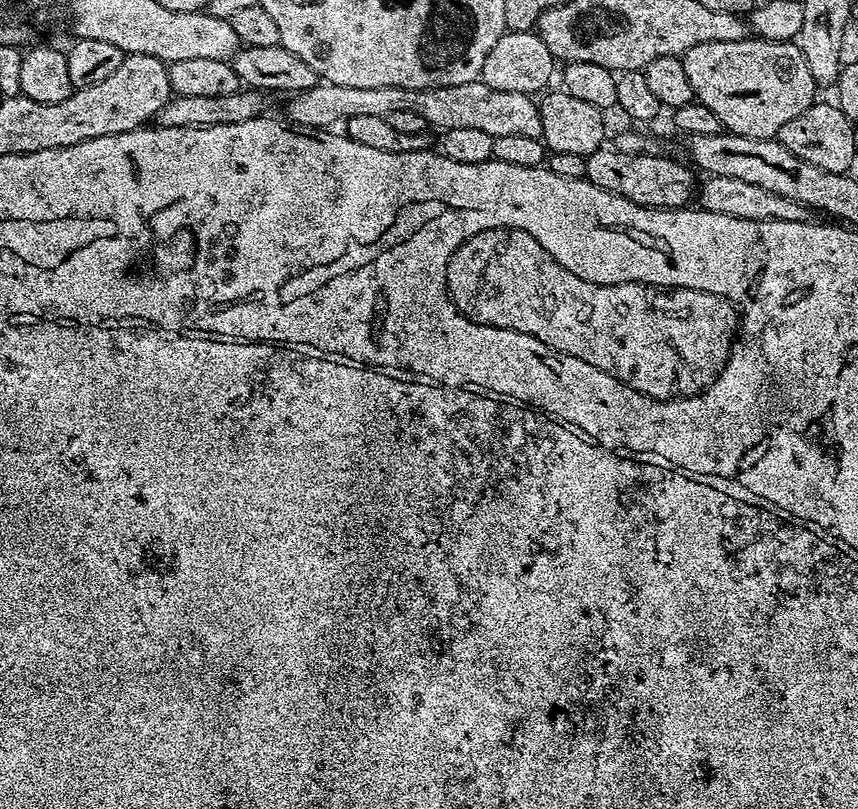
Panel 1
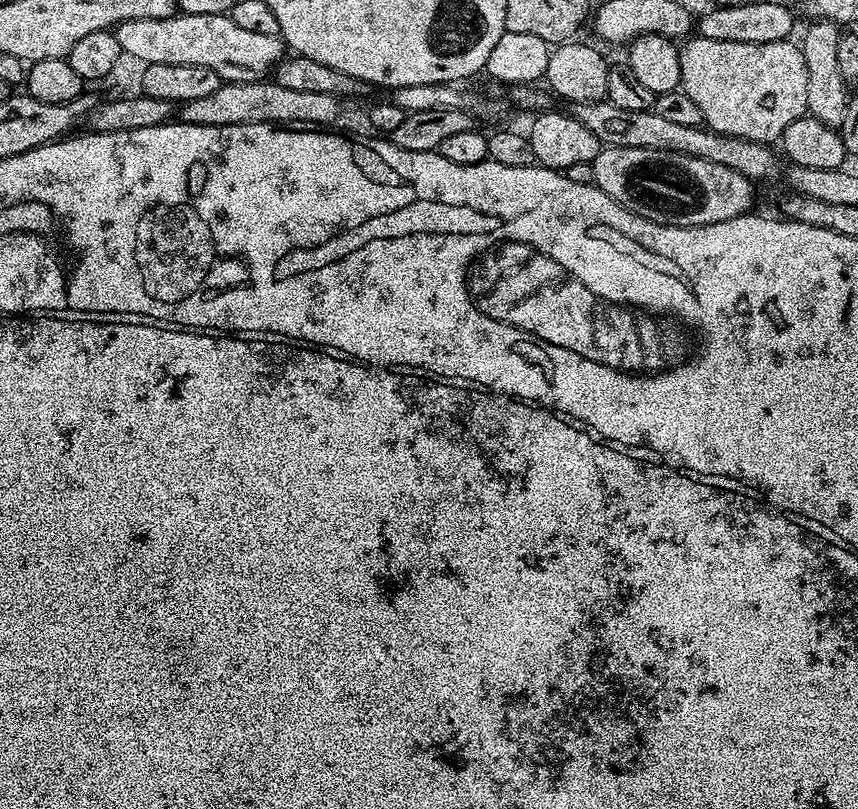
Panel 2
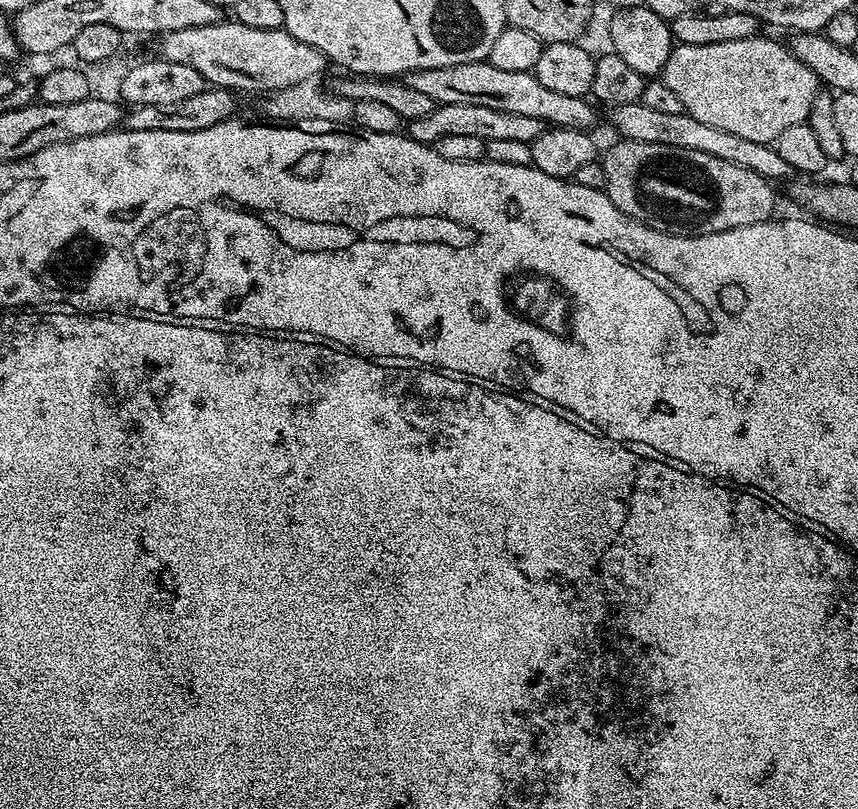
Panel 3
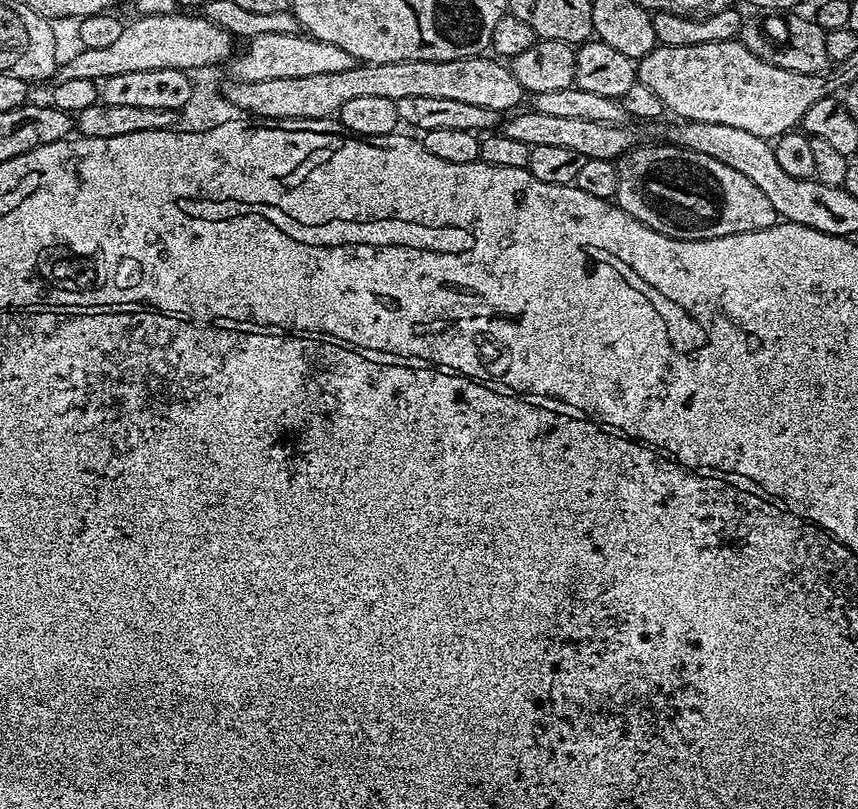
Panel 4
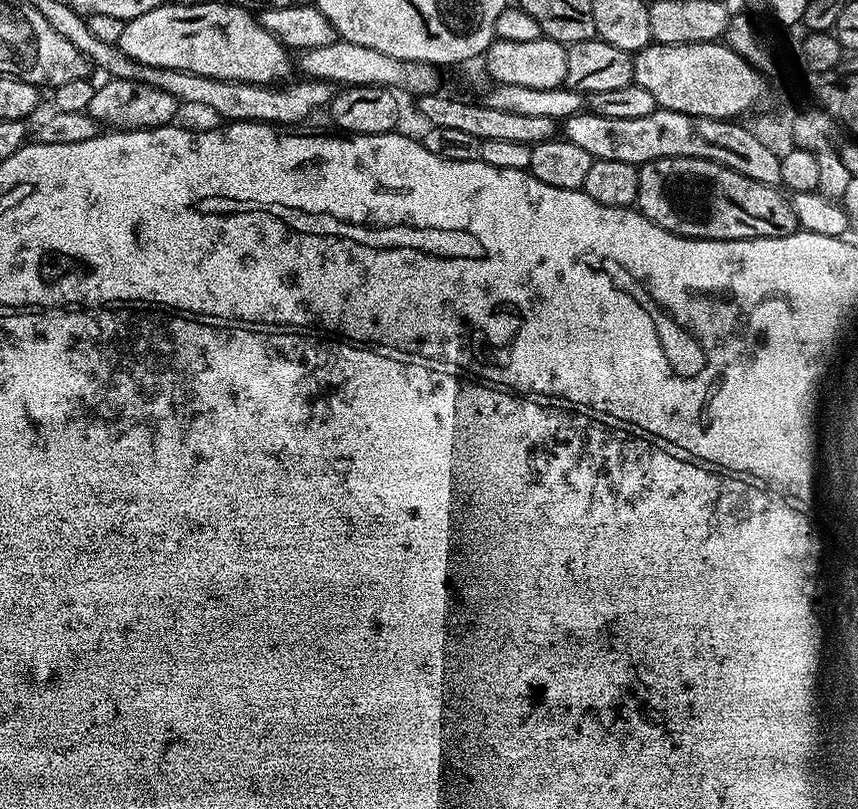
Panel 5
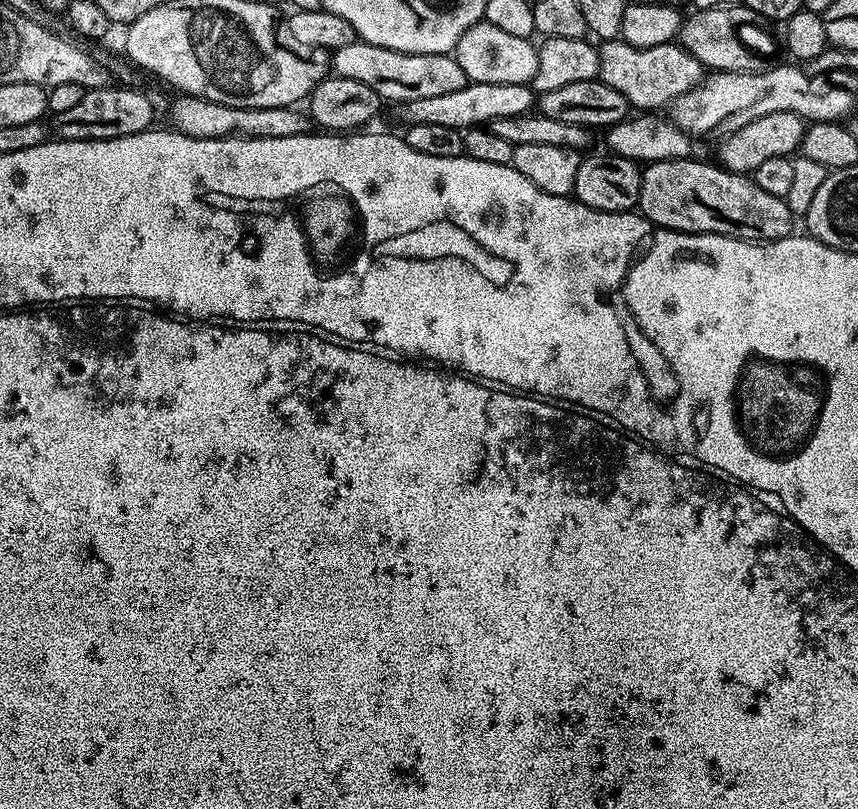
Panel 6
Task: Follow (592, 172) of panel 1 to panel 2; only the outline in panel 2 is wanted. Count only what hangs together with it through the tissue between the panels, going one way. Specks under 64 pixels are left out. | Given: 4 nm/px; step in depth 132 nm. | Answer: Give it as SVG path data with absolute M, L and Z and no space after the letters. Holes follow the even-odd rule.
M601 147L599 154L592 160L593 166L593 184L603 190L610 198L617 200L623 208L628 208L632 212L644 216L647 220L653 220L659 224L669 224L670 226L706 226L714 222L726 222L730 218L738 218L739 216L749 215L753 211L752 203L756 200L756 192L753 181L747 180L742 174L738 174L738 170L730 170L730 166L718 166L718 162L706 162L706 158L698 158L690 154L678 154L670 150L646 150L645 148L610 148Z

